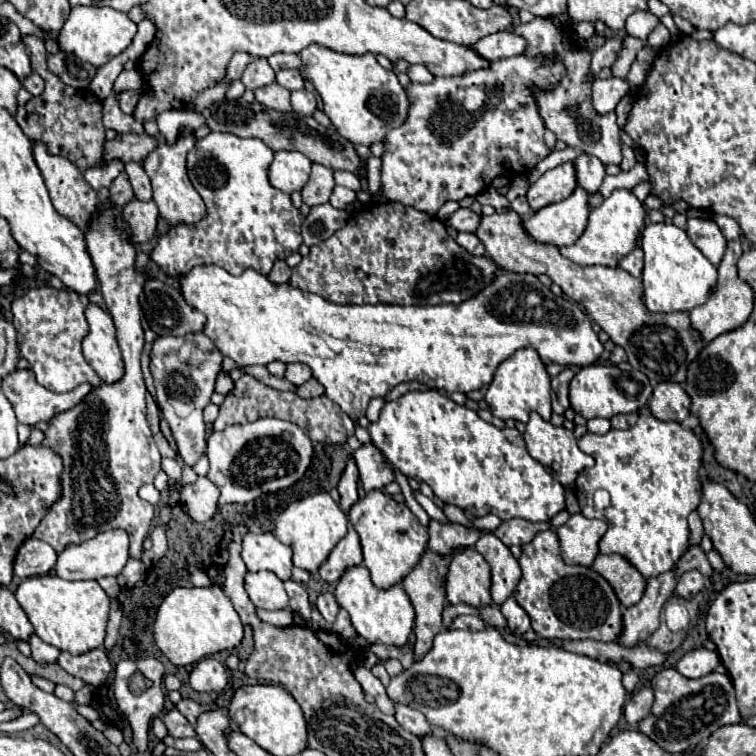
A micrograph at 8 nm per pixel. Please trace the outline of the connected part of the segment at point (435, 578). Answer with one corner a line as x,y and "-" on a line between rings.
457,547
453,553
449,555
439,555
433,553
431,549
425,549
425,553
421,555
419,563
409,571
409,575
401,581
401,587
405,589
405,593
409,595
413,607
415,607
415,659
421,659
433,645
433,637
441,631
441,611
445,607
445,577
449,571
449,563
451,557
459,551
463,551
465,547

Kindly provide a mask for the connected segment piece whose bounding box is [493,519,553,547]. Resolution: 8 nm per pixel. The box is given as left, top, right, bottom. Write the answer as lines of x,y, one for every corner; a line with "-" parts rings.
507,519
503,521
493,533
507,545
525,545
529,543
539,531
553,529
551,523
533,523
527,519

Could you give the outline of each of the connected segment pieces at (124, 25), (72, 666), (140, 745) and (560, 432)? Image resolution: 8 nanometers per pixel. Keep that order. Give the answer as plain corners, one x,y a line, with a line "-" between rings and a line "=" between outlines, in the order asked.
73,7
67,23
61,27
57,33
57,43
59,49
65,53
73,53
81,61
87,61
95,67
105,65
113,57
117,57
121,51
129,47
133,41
133,35
137,31
137,25
129,21
129,17
121,11
115,11
111,7
=
103,647
91,649
89,653
81,653
81,655
71,655
69,652
61,651
57,662
67,673
83,679
93,687
103,685
111,671
111,663
=
141,657
141,659
123,659
117,663
115,669
115,699
119,711
127,717
133,729
133,743
139,751
148,749
149,723
157,713
163,711
163,663
153,657
=
531,413
531,419
527,423
527,431
525,431
525,443
527,443
527,451
533,459
537,459
543,467
547,467
553,477
557,477
557,481
561,485
571,485
577,475
587,469
587,467
593,467
593,457
583,453
579,447
577,447
577,439
573,435
573,431
565,429
565,427
555,427
551,425
549,421
541,419
537,413

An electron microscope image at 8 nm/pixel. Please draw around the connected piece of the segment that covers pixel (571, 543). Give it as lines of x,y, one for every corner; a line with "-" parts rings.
577,513
571,515
565,525
557,529
561,543
561,557
567,565
589,567
599,553
599,539
607,531
607,523
601,519
587,519

